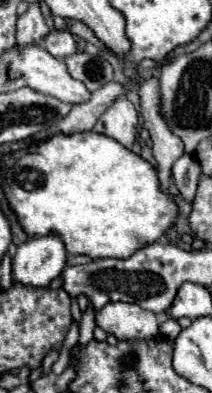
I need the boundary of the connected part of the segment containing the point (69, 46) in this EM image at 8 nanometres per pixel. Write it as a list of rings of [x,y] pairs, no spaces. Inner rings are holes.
[[[52,30],[52,32],[44,38],[44,48],[46,48],[52,56],[56,56],[56,58],[60,58],[60,60],[64,60],[64,58],[68,58],[68,56],[72,56],[72,54],[78,52],[74,36],[72,36],[70,32],[56,32],[56,30]]]

